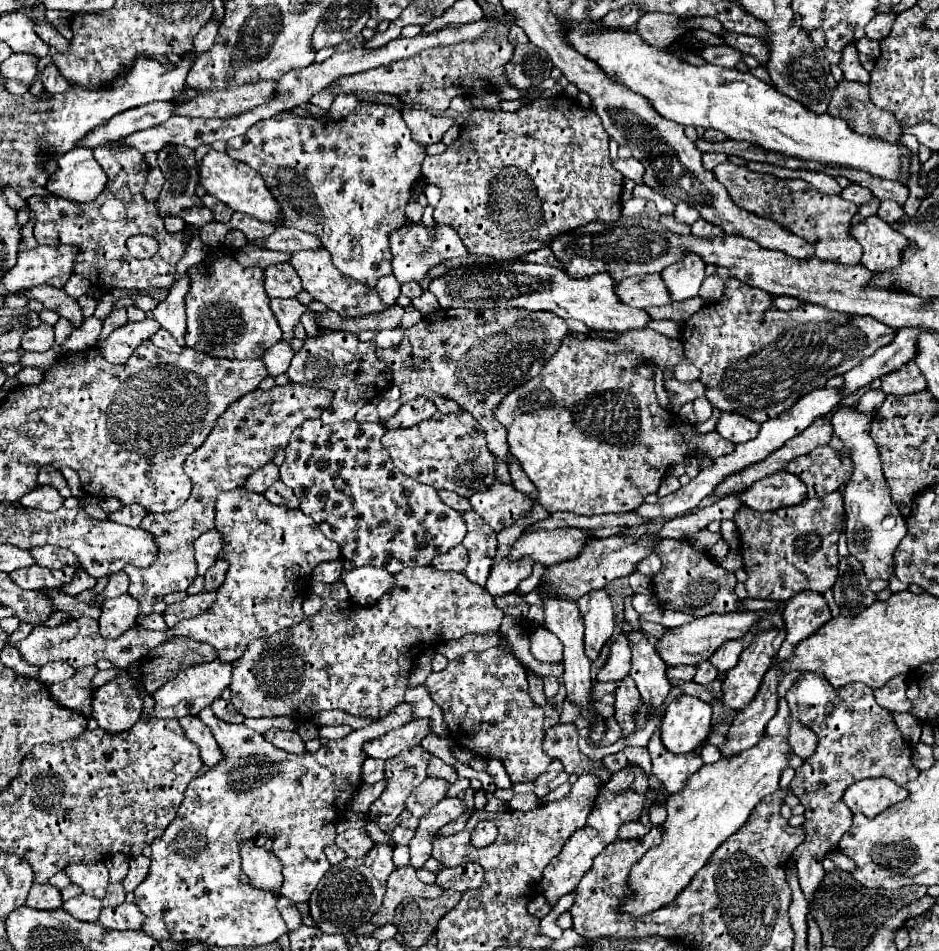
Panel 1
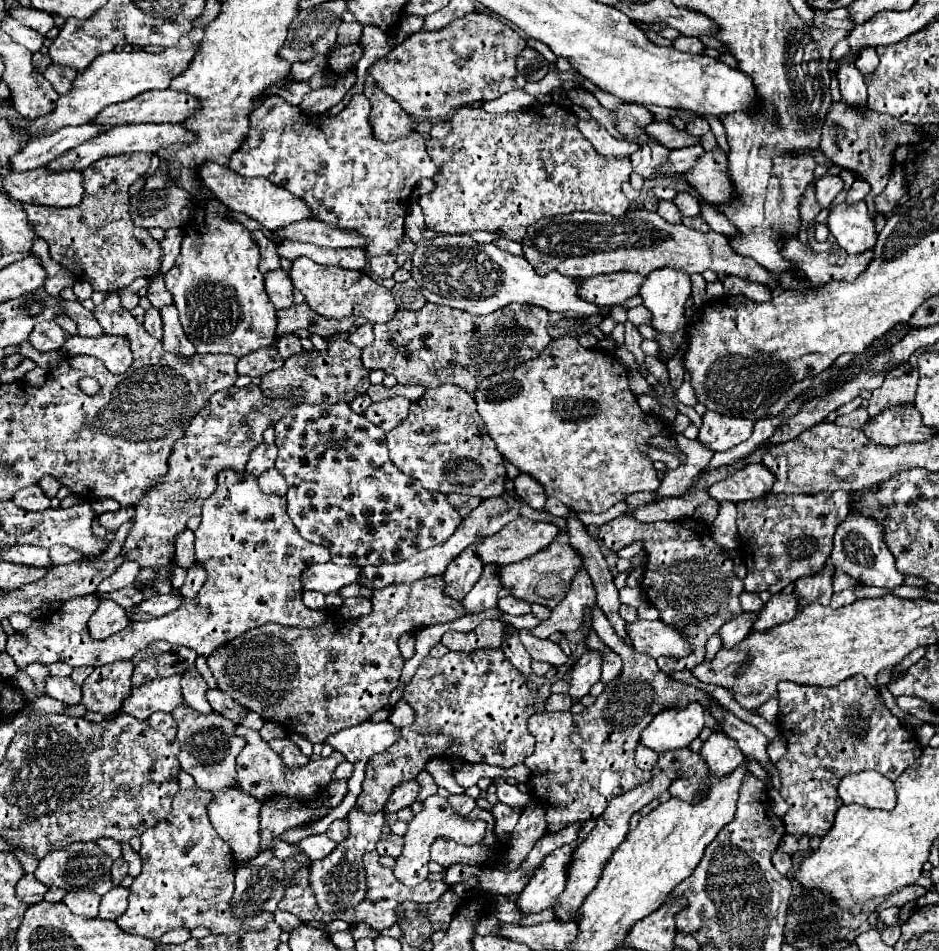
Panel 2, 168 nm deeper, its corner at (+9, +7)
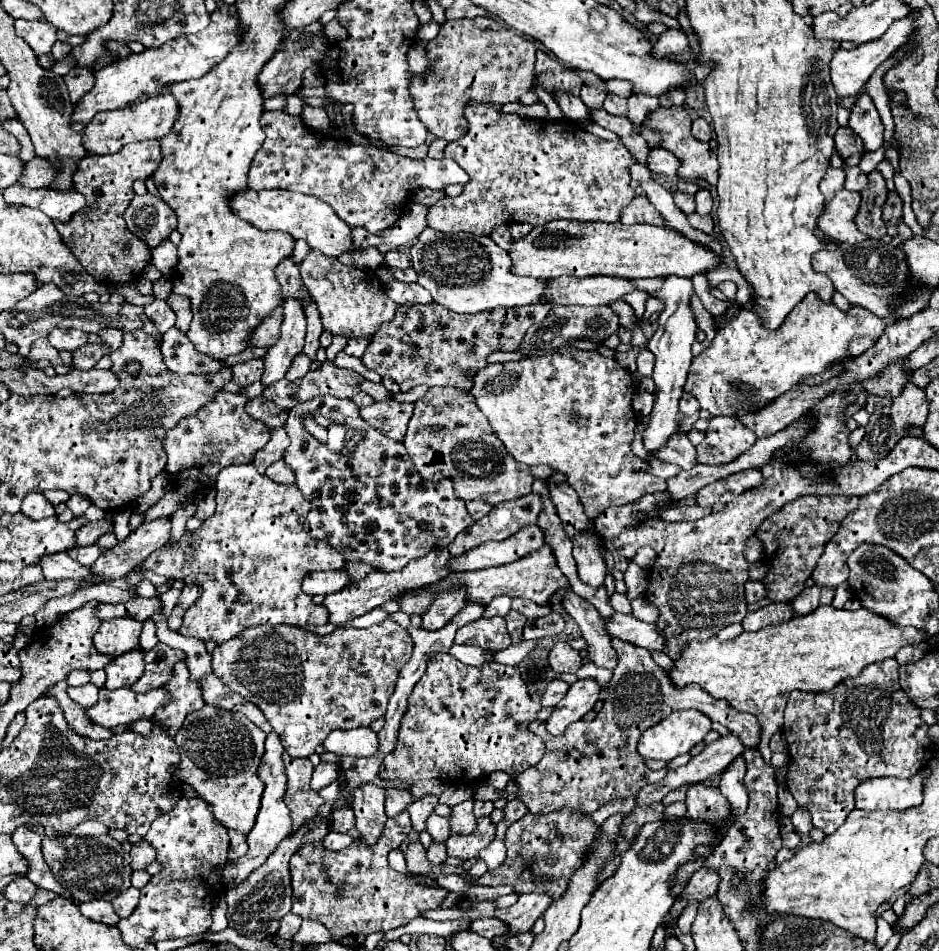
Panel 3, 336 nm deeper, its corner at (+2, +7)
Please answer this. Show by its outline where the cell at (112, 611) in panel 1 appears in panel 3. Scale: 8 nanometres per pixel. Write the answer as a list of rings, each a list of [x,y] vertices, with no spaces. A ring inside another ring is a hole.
[[[132,619],[102,621],[100,629],[94,633],[94,647],[102,655],[118,657],[138,647],[140,631],[142,631],[142,623]]]

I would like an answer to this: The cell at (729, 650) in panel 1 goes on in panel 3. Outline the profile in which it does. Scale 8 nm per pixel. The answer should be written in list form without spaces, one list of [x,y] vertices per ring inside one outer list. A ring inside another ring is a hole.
[[[770,603],[754,613],[748,613],[746,619],[742,621],[744,631],[758,631],[768,625],[778,625],[784,621],[790,621],[794,617],[794,609],[788,607],[786,603]]]

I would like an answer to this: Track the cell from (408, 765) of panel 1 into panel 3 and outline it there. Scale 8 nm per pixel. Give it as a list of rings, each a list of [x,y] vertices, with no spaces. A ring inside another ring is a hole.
[[[438,653],[430,657],[426,675],[418,681],[418,687],[414,687],[414,695],[410,695],[410,707],[402,717],[396,749],[382,761],[378,777],[386,781],[402,781],[404,787],[420,779],[440,779],[444,783],[478,781],[494,771],[504,771],[516,777],[538,765],[544,755],[542,739],[528,731],[528,725],[536,719],[538,711],[540,703],[532,701],[516,667],[502,663],[470,667],[448,653]]]

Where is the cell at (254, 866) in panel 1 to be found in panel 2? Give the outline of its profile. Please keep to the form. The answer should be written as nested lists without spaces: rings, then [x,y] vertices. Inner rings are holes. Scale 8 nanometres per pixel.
[[[181,705],[171,713],[177,721],[177,739],[181,743],[179,763],[181,769],[193,775],[195,783],[203,789],[211,789],[215,795],[209,807],[209,819],[217,831],[217,835],[231,847],[237,863],[249,863],[261,853],[261,837],[259,837],[259,811],[261,803],[255,797],[247,797],[235,789],[235,755],[243,749],[243,739],[239,739],[231,727],[235,721],[225,719],[219,713],[199,715],[199,711],[191,711],[191,707]]]

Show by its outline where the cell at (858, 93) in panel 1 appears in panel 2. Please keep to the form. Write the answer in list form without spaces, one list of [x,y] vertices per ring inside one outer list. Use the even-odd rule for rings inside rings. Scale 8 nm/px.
[[[843,101],[831,103],[825,123],[823,123],[823,135],[821,135],[821,151],[839,167],[855,169],[863,179],[871,185],[871,195],[867,195],[865,203],[871,207],[871,217],[875,217],[873,199],[885,189],[889,175],[893,171],[895,163],[895,151],[903,143],[919,143],[923,139],[923,133],[919,127],[911,123],[899,123],[891,115],[875,113],[869,107],[855,107]]]

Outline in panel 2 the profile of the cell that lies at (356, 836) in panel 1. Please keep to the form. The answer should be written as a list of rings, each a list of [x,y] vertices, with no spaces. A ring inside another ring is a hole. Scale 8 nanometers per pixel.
[[[341,819],[341,821],[333,821],[331,825],[329,825],[329,829],[327,829],[327,833],[325,833],[329,839],[333,839],[335,843],[341,843],[341,841],[345,841],[347,839],[347,835],[349,835],[349,823],[347,823],[347,819]]]

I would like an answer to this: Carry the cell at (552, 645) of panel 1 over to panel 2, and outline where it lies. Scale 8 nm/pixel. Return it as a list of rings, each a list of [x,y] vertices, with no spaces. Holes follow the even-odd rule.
[[[521,629],[521,631],[519,631],[519,639],[521,639],[521,643],[525,645],[527,653],[529,653],[533,659],[537,659],[537,661],[545,661],[545,663],[549,663],[549,665],[553,665],[553,667],[567,665],[567,661],[569,661],[567,655],[559,649],[557,643],[553,643],[553,641],[549,641],[549,639],[539,639],[539,637],[535,637],[529,629]]]

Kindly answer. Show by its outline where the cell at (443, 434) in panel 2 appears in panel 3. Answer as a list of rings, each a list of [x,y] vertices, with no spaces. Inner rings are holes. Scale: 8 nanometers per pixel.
[[[454,387],[428,389],[428,393],[414,403],[414,415],[408,423],[404,447],[406,451],[410,451],[410,459],[424,479],[430,479],[430,481],[452,479],[458,499],[464,499],[464,501],[480,499],[494,505],[510,499],[520,499],[532,493],[534,475],[530,473],[530,467],[522,463],[514,463],[514,459],[510,459],[506,447],[502,447],[502,441],[494,435],[486,415],[482,415],[474,399],[470,399],[468,391],[454,389]]]

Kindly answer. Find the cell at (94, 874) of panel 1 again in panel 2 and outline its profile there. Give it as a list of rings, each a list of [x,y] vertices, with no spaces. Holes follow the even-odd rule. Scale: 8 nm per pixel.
[[[75,843],[71,847],[51,851],[51,855],[43,857],[39,861],[39,867],[35,871],[35,877],[47,885],[47,887],[63,887],[65,891],[93,891],[97,895],[105,895],[111,885],[111,859],[99,849],[97,843]]]

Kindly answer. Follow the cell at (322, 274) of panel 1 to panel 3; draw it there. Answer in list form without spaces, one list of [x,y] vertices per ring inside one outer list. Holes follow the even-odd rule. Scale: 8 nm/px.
[[[310,251],[300,265],[300,275],[312,299],[316,301],[316,307],[324,323],[324,331],[332,335],[344,335],[348,339],[352,337],[372,339],[378,327],[394,317],[396,303],[386,297],[384,285],[372,271],[348,267],[338,259],[322,255],[320,251]]]

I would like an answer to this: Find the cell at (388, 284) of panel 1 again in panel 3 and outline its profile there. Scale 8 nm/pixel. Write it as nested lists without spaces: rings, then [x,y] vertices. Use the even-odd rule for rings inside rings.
[[[388,251],[388,253],[384,255],[384,259],[386,259],[386,265],[388,265],[388,267],[398,267],[398,269],[410,267],[410,259],[408,259],[408,255],[402,253],[402,251]]]

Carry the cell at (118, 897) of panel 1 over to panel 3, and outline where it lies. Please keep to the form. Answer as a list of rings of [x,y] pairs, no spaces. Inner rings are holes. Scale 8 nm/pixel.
[[[140,841],[136,845],[132,845],[130,851],[132,857],[132,869],[146,869],[152,861],[156,861],[156,849],[152,845],[148,845],[146,841]]]

